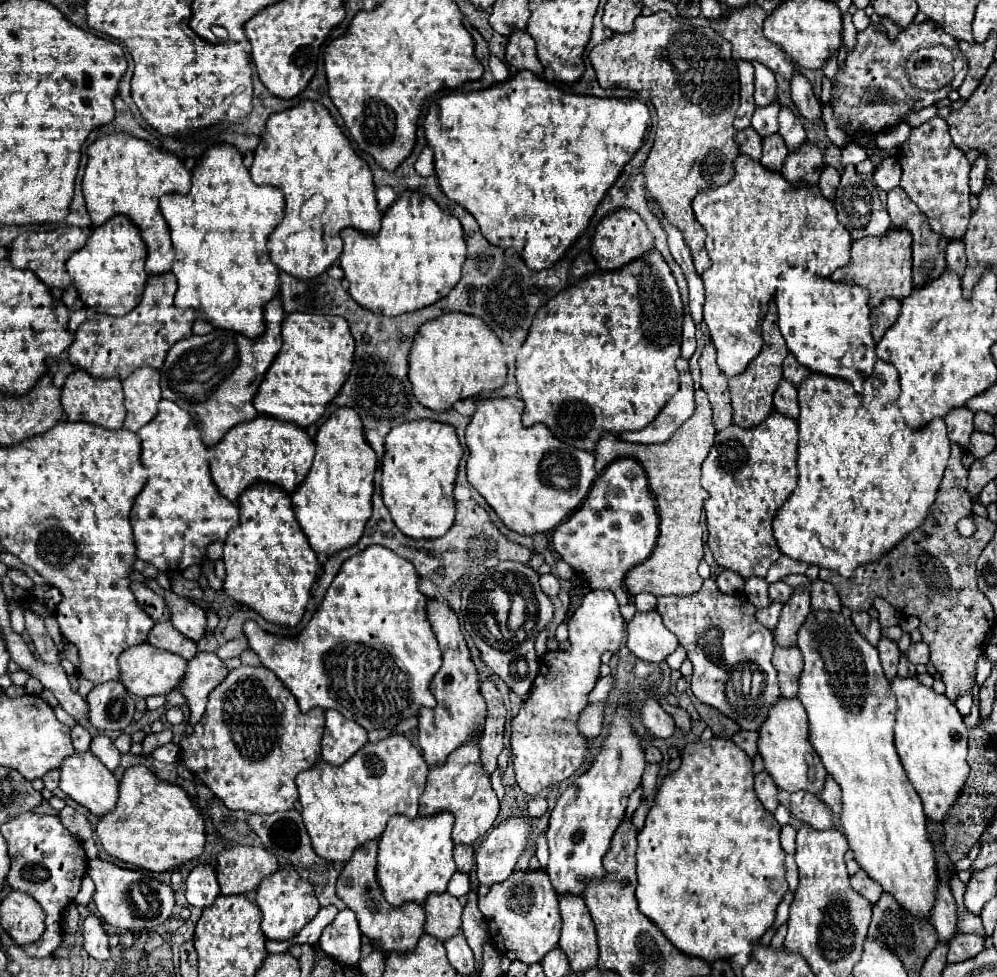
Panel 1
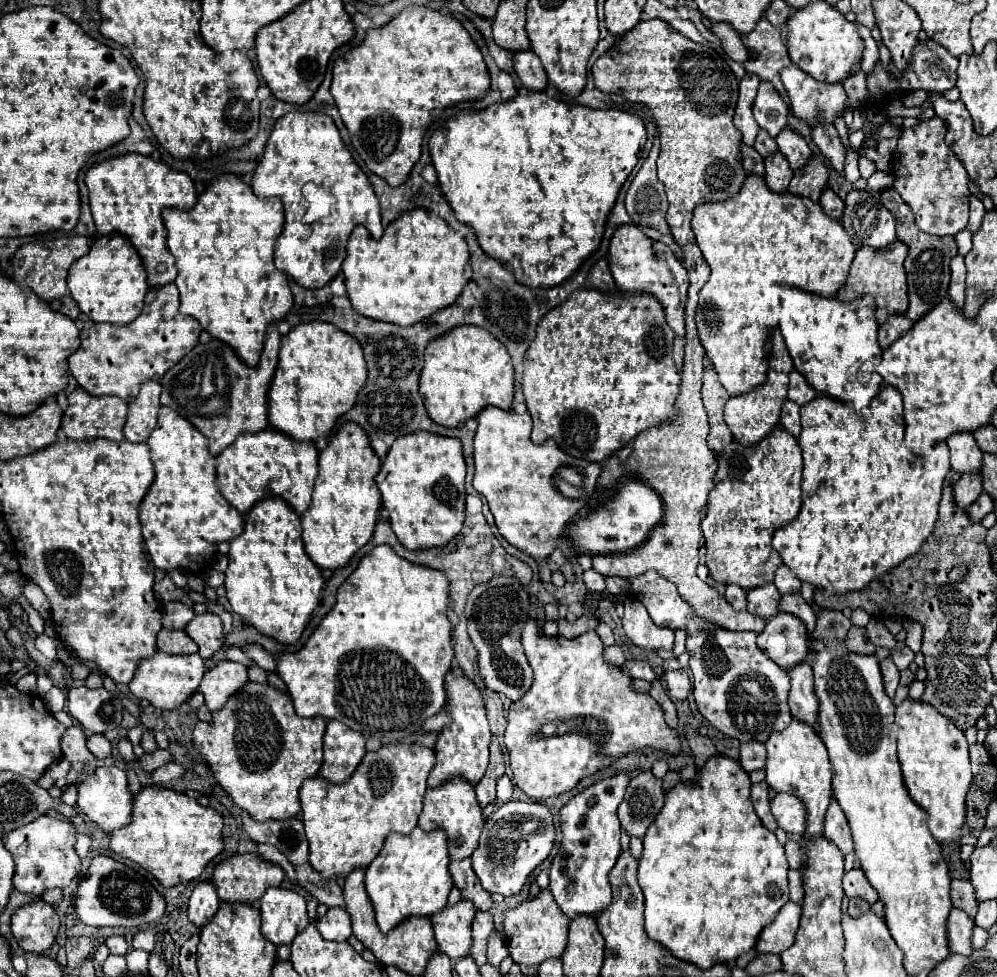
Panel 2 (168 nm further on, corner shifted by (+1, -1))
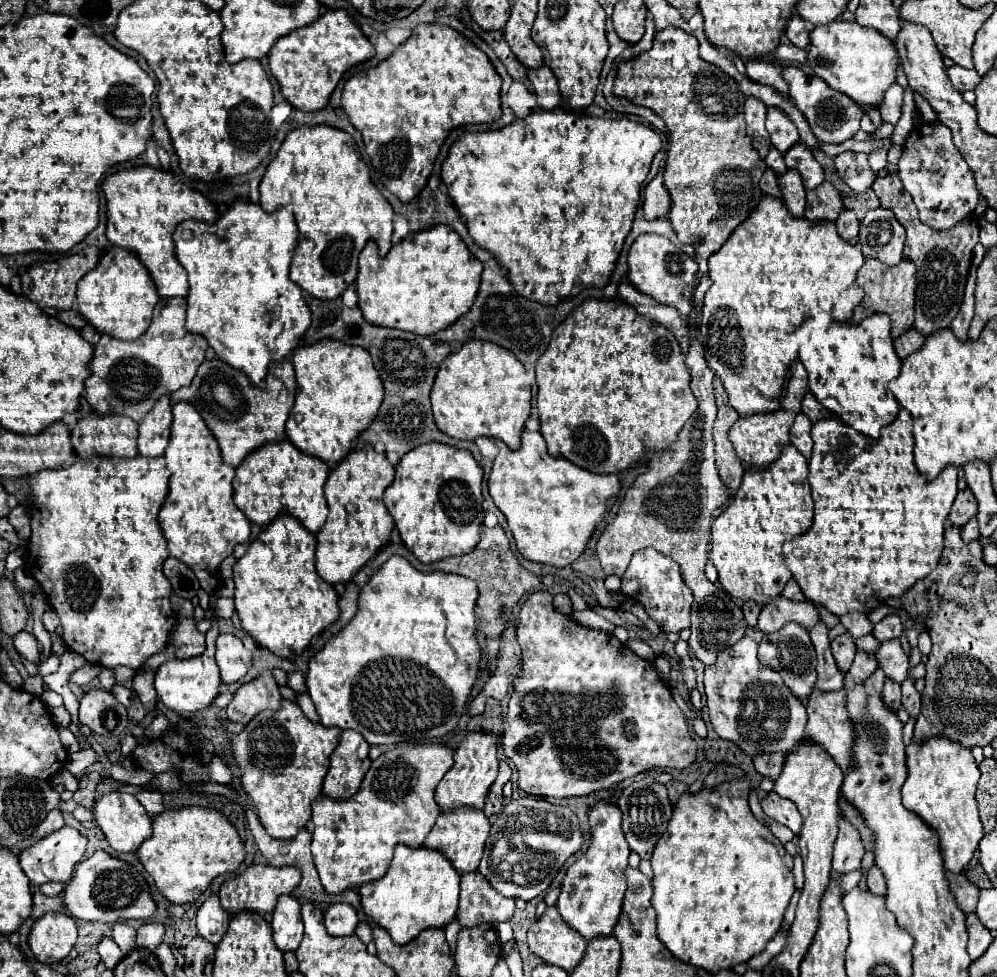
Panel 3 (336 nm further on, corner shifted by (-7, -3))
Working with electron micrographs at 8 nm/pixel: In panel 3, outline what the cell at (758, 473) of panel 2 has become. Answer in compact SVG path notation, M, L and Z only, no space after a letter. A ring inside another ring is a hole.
M789 444L781 456L767 468L747 468L743 482L735 492L731 504L715 518L711 526L711 562L719 572L719 582L729 596L739 600L755 600L763 606L769 598L779 596L791 578L791 572L783 560L781 546L797 534L809 530L813 522L813 498L807 482L807 460Z

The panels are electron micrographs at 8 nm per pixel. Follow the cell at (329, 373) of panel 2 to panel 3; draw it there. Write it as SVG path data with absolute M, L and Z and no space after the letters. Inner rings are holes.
M321 340L317 344L293 350L293 368L297 380L295 404L287 418L287 438L305 454L325 462L339 462L351 450L351 442L375 418L383 384L365 348L343 344L341 340Z

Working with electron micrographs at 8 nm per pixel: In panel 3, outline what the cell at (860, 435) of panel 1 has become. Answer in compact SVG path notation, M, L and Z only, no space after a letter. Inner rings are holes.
M905 408L899 410L897 418L893 420L893 424L885 426L883 428L883 438L869 438L869 436L861 436L861 432L849 428L845 422L837 420L837 418L831 418L831 420L819 420L817 424L813 424L813 454L811 454L811 460L809 460L809 484L811 484L811 494L813 494L813 500L815 500L815 520L811 524L811 528L801 534L801 536L795 536L793 540L785 542L783 544L783 556L785 556L785 562L789 566L789 570L793 572L793 578L797 580L797 584L801 586L801 590L805 592L807 600L811 602L817 602L817 604L823 604L831 614L847 614L847 612L869 612L871 608L879 606L885 598L889 596L901 596L905 590L909 590L917 580L925 578L937 564L939 564L939 558L941 558L941 550L943 550L943 530L945 530L945 524L947 524L947 516L949 516L949 510L951 510L951 504L955 500L955 494L957 494L957 468L949 466L941 472L941 476L937 476L935 480L925 480L917 468L915 468L915 462L913 462L913 436L911 436L911 416L909 412L905 412Z

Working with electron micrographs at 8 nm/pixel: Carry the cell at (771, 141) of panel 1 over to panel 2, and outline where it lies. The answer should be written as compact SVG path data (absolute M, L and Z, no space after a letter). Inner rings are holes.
M773 154L769 158L765 158L765 184L771 192L785 192L789 182L793 178L793 170L789 168L789 162L785 162L785 156Z

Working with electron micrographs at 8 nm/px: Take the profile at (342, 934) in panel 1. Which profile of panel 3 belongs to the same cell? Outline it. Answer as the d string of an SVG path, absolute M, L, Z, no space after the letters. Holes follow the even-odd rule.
M333 904L325 912L325 926L333 936L351 936L357 924L359 914L351 904Z

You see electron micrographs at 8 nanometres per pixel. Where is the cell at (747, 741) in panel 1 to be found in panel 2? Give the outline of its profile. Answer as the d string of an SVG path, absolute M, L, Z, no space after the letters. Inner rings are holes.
M761 742L741 744L741 766L745 772L765 768L765 746Z

